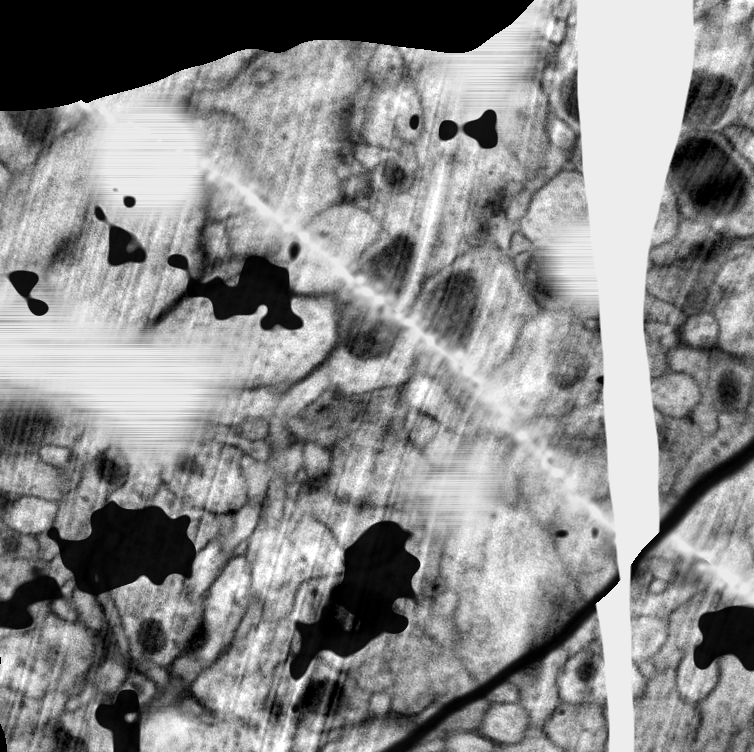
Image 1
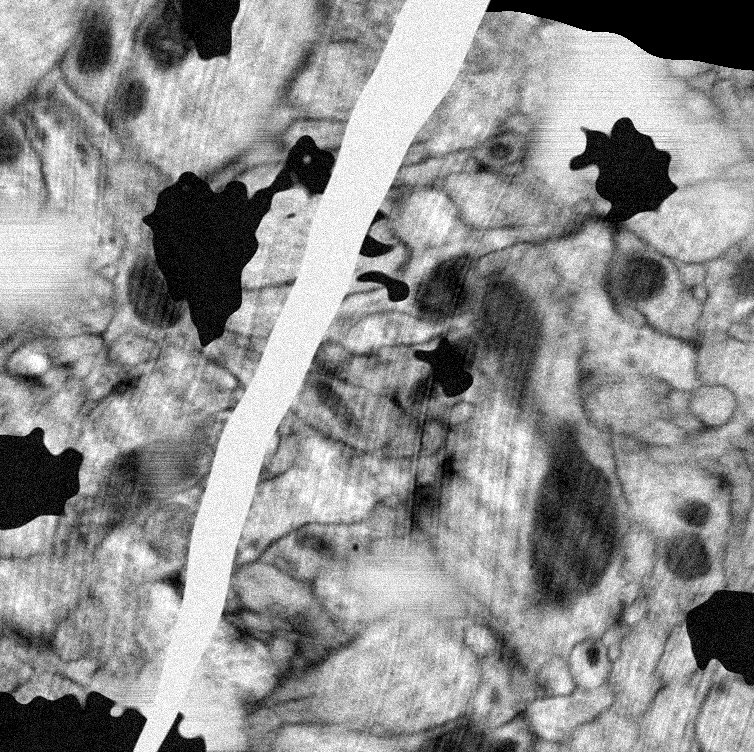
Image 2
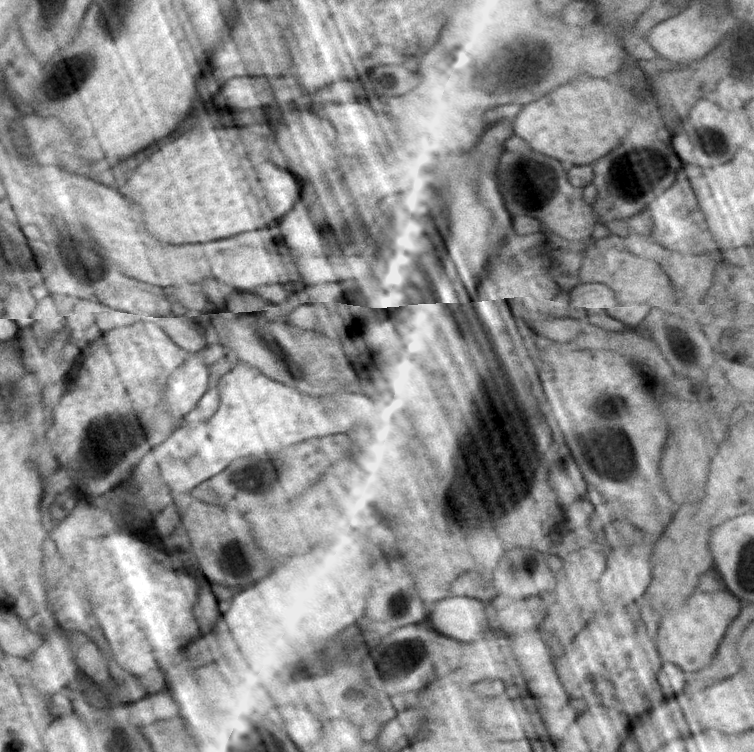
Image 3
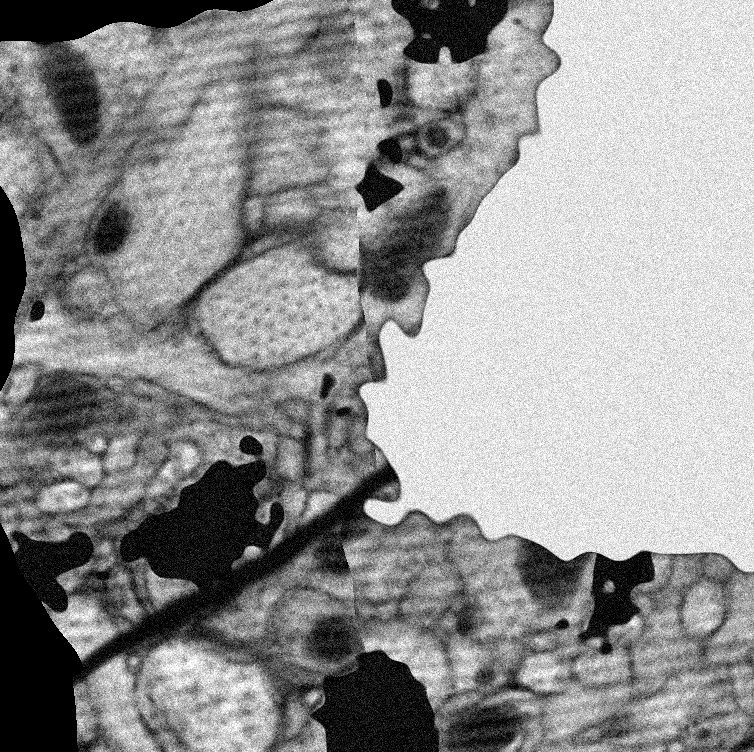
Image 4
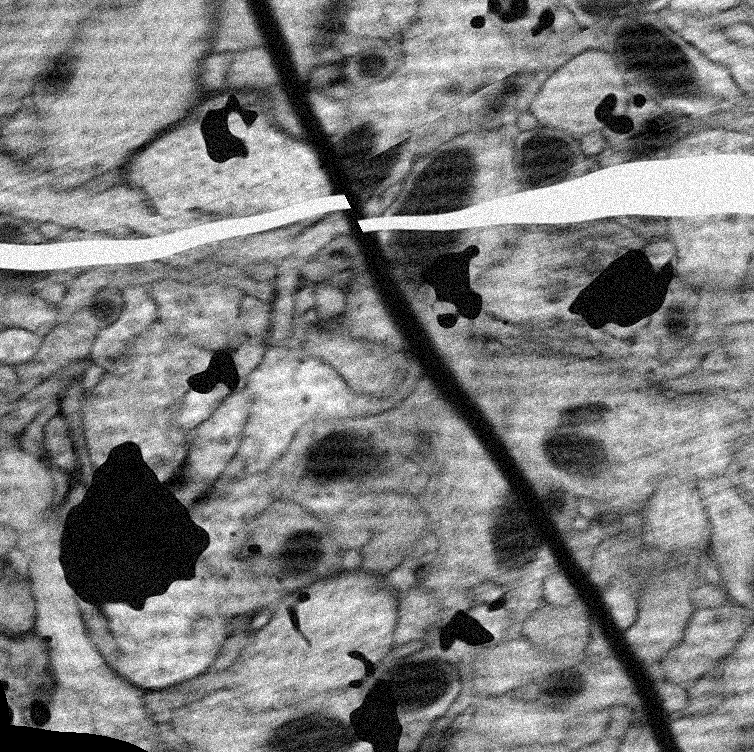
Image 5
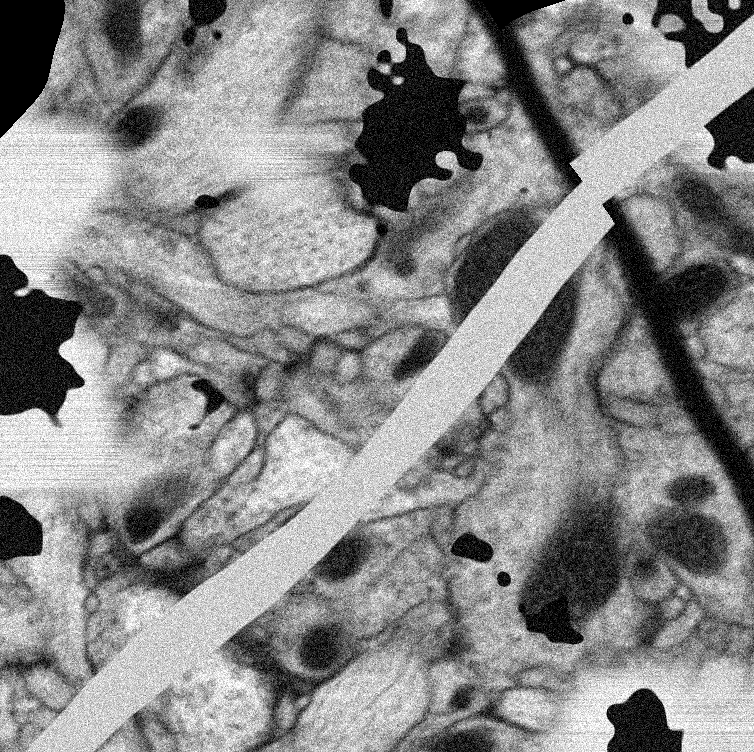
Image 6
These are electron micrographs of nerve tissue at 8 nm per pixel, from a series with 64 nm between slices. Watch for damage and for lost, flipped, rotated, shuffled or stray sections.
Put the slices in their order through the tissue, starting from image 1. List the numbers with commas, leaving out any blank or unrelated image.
1, 5, 4, 6, 3, 2

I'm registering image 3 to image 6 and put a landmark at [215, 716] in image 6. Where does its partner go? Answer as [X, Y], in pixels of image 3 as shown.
[134, 621]

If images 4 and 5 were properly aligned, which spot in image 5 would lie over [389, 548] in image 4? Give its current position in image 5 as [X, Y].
[364, 490]

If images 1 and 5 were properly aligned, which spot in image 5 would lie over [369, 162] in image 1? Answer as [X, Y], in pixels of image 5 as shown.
[345, 50]

